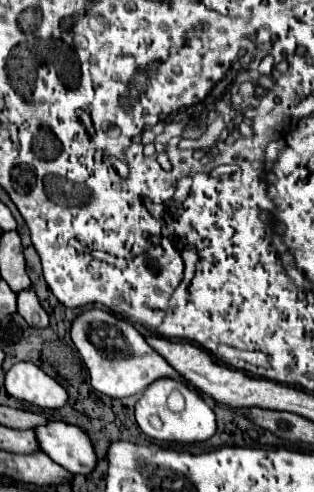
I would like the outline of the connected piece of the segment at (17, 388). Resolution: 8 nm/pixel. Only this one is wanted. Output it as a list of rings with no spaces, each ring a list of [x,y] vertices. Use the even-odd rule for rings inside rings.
[[[14,363],[4,373],[4,387],[14,399],[28,401],[38,407],[58,409],[68,403],[64,387],[34,363]]]

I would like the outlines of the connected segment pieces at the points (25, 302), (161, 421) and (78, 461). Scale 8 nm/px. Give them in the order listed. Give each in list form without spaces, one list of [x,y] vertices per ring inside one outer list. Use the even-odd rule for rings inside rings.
[[[22,289],[20,293],[16,293],[16,303],[18,313],[28,321],[30,327],[48,327],[48,315],[32,289]]]
[[[162,377],[148,385],[144,395],[136,403],[136,421],[148,437],[160,441],[196,443],[206,441],[216,433],[216,417],[204,397],[184,381],[172,377]]]
[[[48,421],[34,429],[40,449],[70,473],[90,473],[96,467],[94,447],[88,435],[70,423]]]

